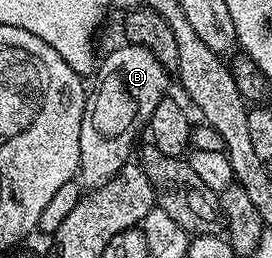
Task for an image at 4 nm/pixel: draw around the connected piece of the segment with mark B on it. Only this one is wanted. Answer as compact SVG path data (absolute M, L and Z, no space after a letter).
M123 44L103 55L95 71L96 91L89 93L84 107L84 119L78 136L80 169L78 181L85 191L104 186L133 157L136 137L145 133L154 108L169 93L169 71L164 69L154 52L141 46Z

